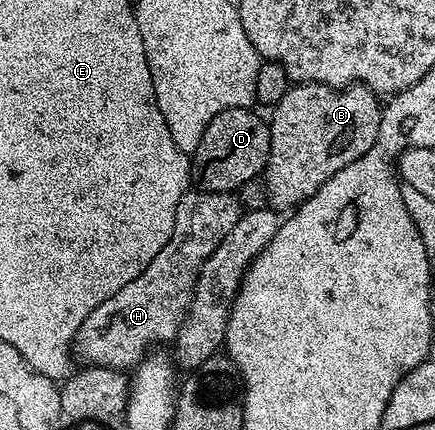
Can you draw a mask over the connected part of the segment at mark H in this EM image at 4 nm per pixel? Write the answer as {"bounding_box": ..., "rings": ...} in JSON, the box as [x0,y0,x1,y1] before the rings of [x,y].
{"bounding_box":[71,188,243,372],"rings":[[[196,188],[182,196],[175,212],[173,235],[159,256],[155,256],[131,284],[123,284],[115,296],[103,300],[78,328],[71,350],[80,361],[82,358],[82,363],[125,372],[150,353],[149,345],[156,338],[176,335],[195,293],[203,264],[242,216],[243,206],[237,203],[237,197],[233,192],[207,194]]]}

